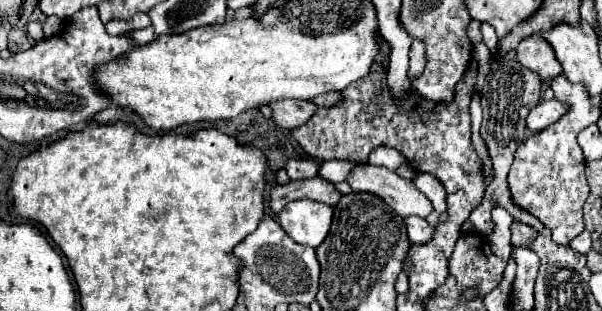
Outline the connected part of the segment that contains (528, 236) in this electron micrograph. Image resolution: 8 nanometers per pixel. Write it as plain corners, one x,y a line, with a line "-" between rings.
513,222
511,224
511,242
513,246
525,246
525,248
531,248
531,244
535,242
537,238
537,230
527,226
527,224
519,224
519,222

